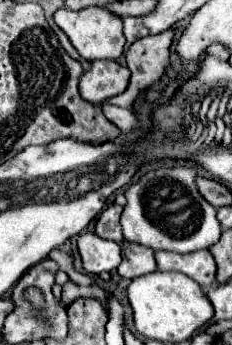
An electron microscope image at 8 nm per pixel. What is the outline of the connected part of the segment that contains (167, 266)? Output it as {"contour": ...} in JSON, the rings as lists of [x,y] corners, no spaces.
{"contour":[[[158,250],[156,264],[158,264],[158,270],[176,270],[190,276],[202,288],[208,288],[216,282],[216,264],[208,250],[196,250],[188,254]]]}

